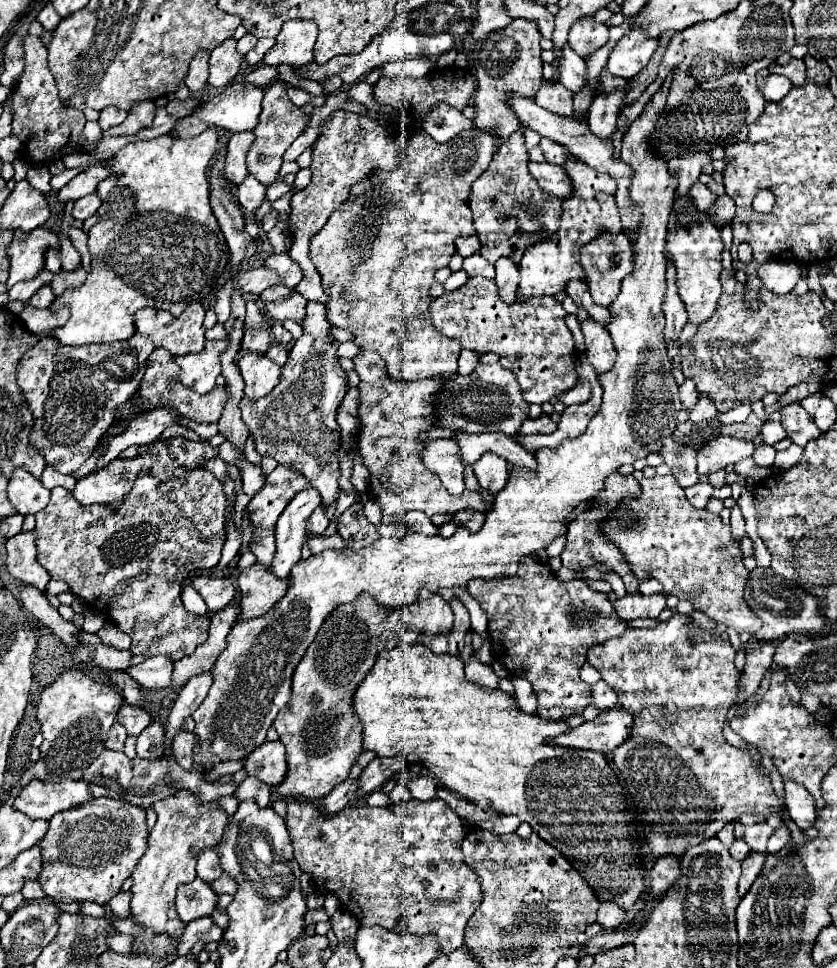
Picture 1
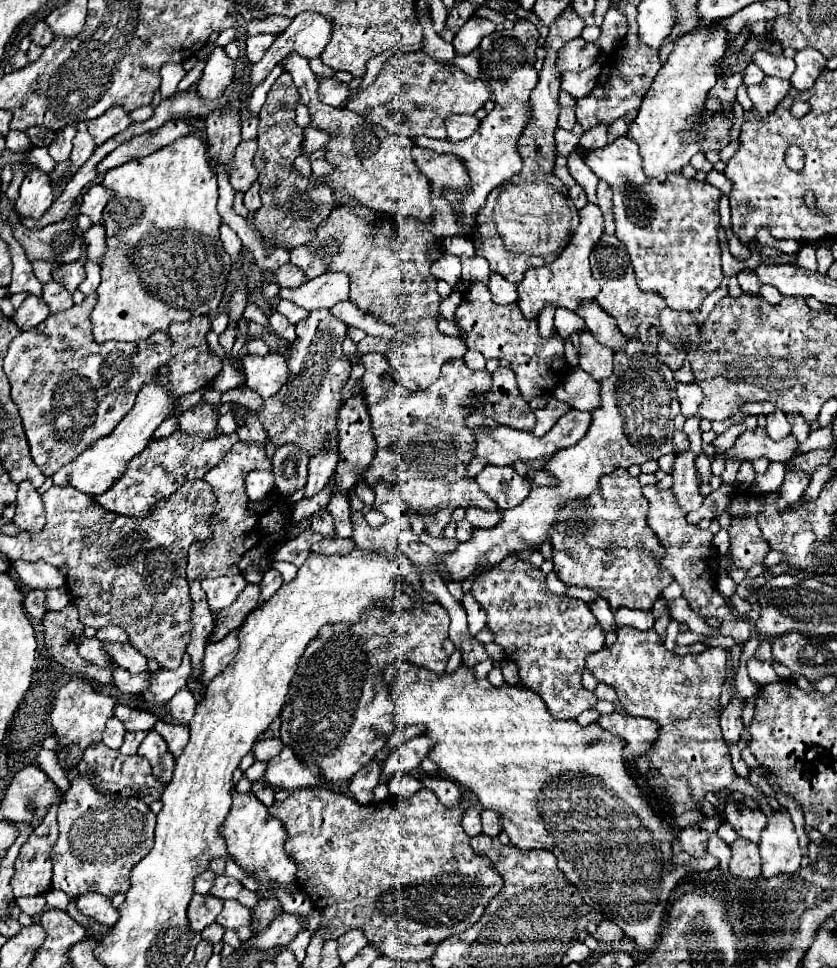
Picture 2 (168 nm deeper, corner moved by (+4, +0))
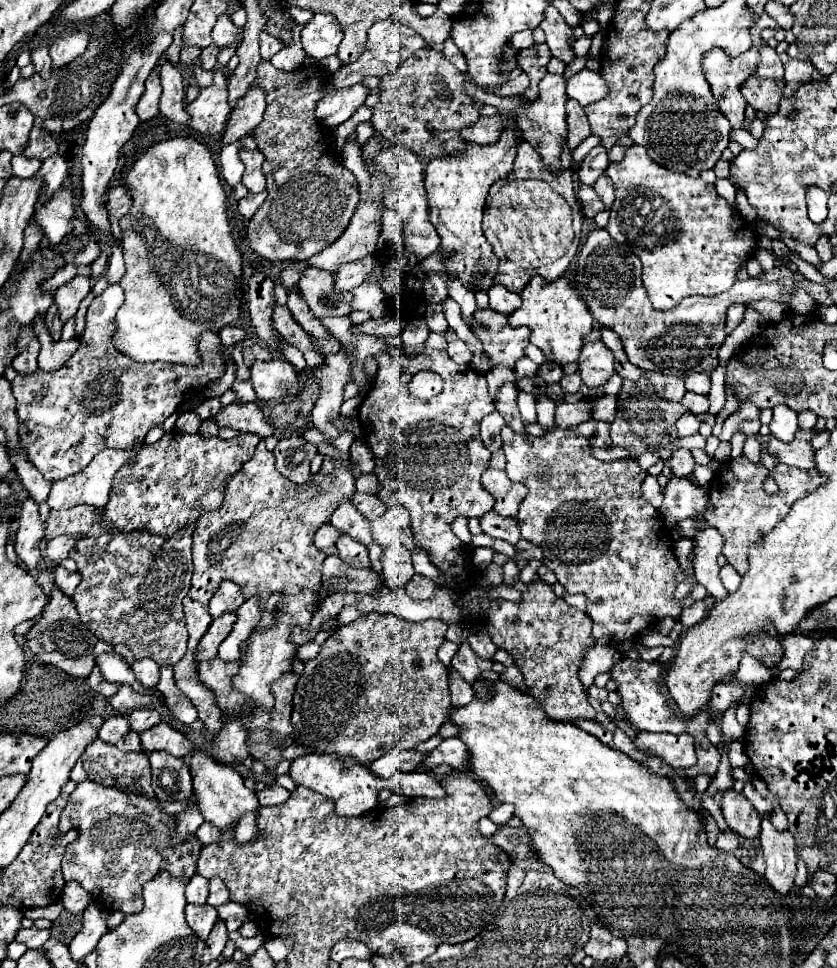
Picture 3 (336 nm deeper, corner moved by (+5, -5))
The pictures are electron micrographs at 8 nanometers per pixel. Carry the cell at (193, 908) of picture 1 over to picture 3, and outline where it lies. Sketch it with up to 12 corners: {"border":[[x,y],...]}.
{"border":[[186,905],[186,923],[202,939],[218,921],[212,905]]}

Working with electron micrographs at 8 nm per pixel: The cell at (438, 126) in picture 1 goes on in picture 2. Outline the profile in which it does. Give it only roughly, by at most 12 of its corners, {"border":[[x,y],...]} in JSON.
{"border":[[453,114],[445,120],[451,142],[465,140],[477,130],[477,116]]}

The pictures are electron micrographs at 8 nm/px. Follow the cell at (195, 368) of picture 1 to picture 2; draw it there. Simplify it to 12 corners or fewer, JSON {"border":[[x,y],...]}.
{"border":[[167,370],[133,410],[51,476],[91,496],[109,490],[147,448],[175,400]]}

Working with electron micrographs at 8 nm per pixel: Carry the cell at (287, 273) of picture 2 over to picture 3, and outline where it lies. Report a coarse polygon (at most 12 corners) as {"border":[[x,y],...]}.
{"border":[[308,267],[300,293],[314,317],[350,315],[352,293],[332,289],[334,275]]}

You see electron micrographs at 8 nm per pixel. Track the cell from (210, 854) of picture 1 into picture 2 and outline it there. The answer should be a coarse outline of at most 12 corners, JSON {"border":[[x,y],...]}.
{"border":[[211,870],[195,878],[195,892],[207,894],[215,876]]}

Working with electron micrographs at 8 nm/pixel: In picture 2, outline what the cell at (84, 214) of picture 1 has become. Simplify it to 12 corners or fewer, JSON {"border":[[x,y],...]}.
{"border":[[103,184],[83,196],[81,214],[103,222],[103,208],[113,192]]}

